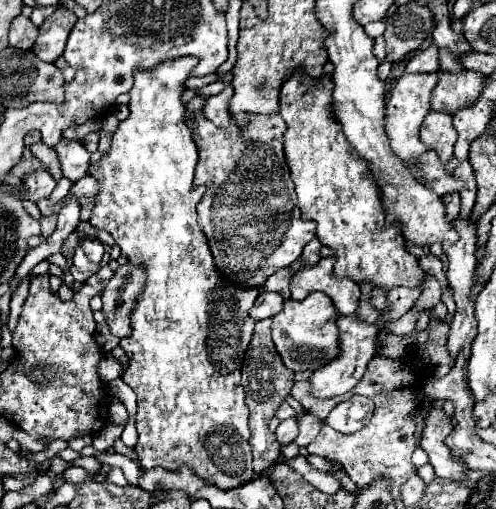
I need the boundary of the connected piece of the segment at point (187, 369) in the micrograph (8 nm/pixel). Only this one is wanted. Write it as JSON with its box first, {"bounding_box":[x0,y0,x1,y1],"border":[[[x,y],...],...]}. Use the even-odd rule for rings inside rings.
{"bounding_box":[90,58,260,490],"border":[[[176,58],[162,62],[152,70],[134,72],[134,86],[128,104],[130,116],[120,122],[114,132],[110,152],[90,168],[90,174],[100,184],[90,224],[110,232],[120,246],[120,252],[128,258],[128,264],[140,266],[146,272],[144,290],[138,294],[130,312],[132,334],[120,340],[120,346],[132,352],[122,380],[138,396],[138,444],[134,450],[140,466],[144,470],[154,466],[176,470],[180,464],[188,464],[210,484],[230,490],[242,486],[254,474],[248,444],[248,406],[244,388],[240,386],[240,368],[242,354],[246,352],[256,326],[256,320],[248,312],[260,294],[260,286],[244,288],[228,282],[214,266],[208,240],[198,226],[196,204],[200,202],[204,188],[194,186],[198,150],[190,128],[184,124],[186,108],[180,100],[184,82],[196,64],[198,58]]]}

